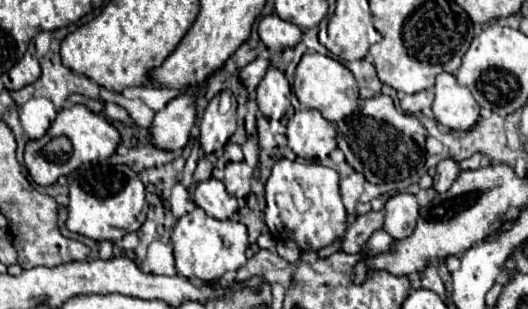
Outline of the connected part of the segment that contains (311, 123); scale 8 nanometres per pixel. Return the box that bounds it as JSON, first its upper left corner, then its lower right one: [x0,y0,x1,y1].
[287,110,337,160]

